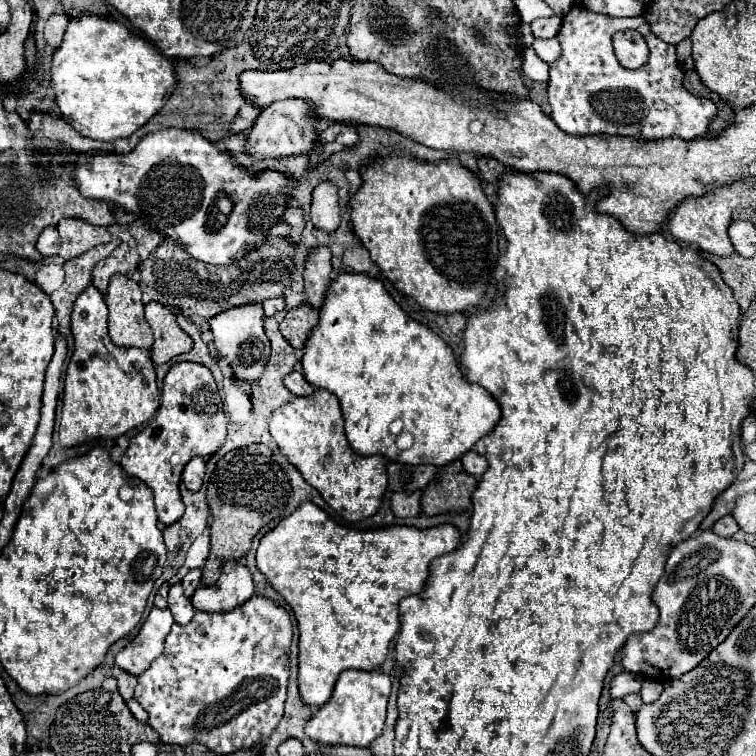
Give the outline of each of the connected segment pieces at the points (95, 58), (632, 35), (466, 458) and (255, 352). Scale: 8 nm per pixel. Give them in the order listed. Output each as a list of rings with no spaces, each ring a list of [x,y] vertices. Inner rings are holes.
[[[94,14],[70,18],[62,46],[52,56],[52,88],[56,92],[60,114],[64,120],[68,120],[68,124],[92,140],[114,142],[132,136],[156,112],[160,112],[164,98],[174,90],[176,82],[178,78],[170,60],[164,58],[148,40],[134,36],[120,22],[112,22]]]
[[[616,32],[612,36],[612,44],[614,54],[624,68],[636,70],[644,66],[644,60],[648,60],[648,46],[644,44],[644,38],[638,32]]]
[[[468,450],[462,456],[462,466],[468,474],[472,474],[476,480],[480,480],[482,474],[488,470],[488,460],[484,456],[480,456],[476,450]]]
[[[256,302],[256,304],[244,304],[232,310],[224,310],[210,320],[210,330],[216,336],[214,344],[218,348],[218,354],[230,364],[234,376],[240,380],[248,380],[248,382],[258,380],[260,372],[264,370],[264,362],[268,360],[270,342],[268,342],[268,336],[264,334],[262,318],[264,318],[262,304]]]

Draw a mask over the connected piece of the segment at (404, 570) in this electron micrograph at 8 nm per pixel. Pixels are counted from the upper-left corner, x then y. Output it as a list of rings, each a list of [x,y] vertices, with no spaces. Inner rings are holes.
[[[302,502],[290,516],[282,518],[258,546],[258,570],[290,604],[300,630],[300,696],[306,704],[322,706],[334,690],[342,670],[376,670],[388,654],[388,646],[400,630],[398,602],[410,594],[424,590],[430,578],[430,562],[440,554],[460,546],[460,530],[452,524],[432,528],[414,526],[384,526],[372,530],[354,530],[336,524],[322,508],[312,502]]]

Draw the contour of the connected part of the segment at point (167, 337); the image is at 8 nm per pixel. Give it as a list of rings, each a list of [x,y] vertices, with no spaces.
[[[160,302],[146,304],[146,322],[154,332],[152,362],[164,364],[170,358],[184,354],[192,348],[192,338],[178,326],[176,316]]]

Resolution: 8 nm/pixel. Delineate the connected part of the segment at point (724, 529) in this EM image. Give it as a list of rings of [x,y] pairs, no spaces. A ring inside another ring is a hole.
[[[732,514],[720,518],[720,520],[712,526],[712,532],[716,532],[718,536],[724,536],[724,538],[730,538],[736,530],[738,530],[738,524],[736,524],[736,520],[732,518]]]

